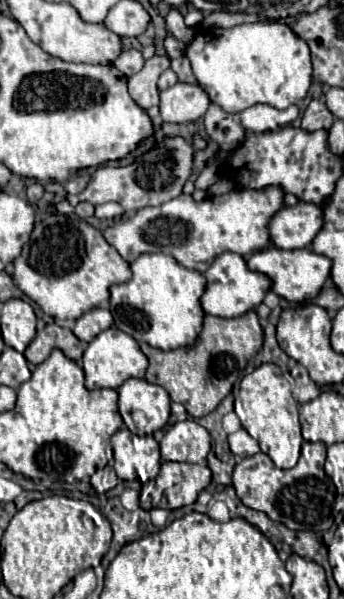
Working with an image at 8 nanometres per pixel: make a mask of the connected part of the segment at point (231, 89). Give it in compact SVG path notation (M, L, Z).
M280 22L240 24L228 30L206 28L196 32L184 54L210 102L230 114L238 114L254 104L288 108L308 94L312 82L308 44Z

